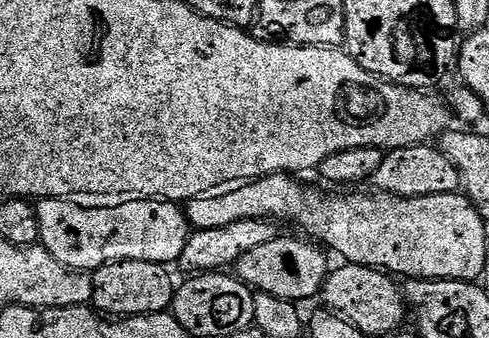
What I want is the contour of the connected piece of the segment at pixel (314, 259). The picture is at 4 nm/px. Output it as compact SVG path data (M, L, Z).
M275 235L268 243L248 251L248 255L240 258L236 266L238 280L259 293L276 295L276 299L303 303L313 297L317 298L322 292L322 286L326 284L332 264L326 258L328 253L325 248L319 247L313 240L306 240Z

